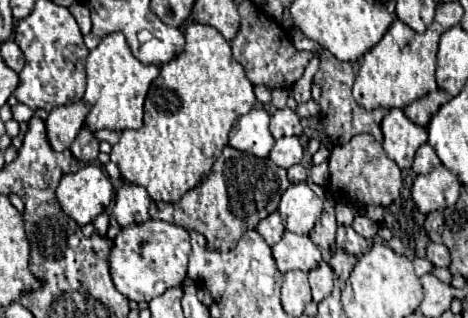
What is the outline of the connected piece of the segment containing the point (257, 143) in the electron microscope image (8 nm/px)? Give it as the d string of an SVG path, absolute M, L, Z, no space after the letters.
M256 106L248 114L240 116L230 130L230 146L242 152L250 152L258 158L266 158L274 146L274 138L268 130L270 116L264 108Z

